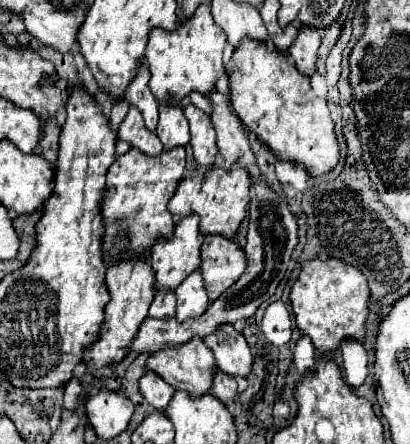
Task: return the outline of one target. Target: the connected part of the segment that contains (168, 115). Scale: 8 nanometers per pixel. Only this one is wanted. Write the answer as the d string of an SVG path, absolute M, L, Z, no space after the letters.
M159 105L159 123L155 129L165 149L187 145L189 143L189 123L183 115L183 109L175 109L175 105Z

